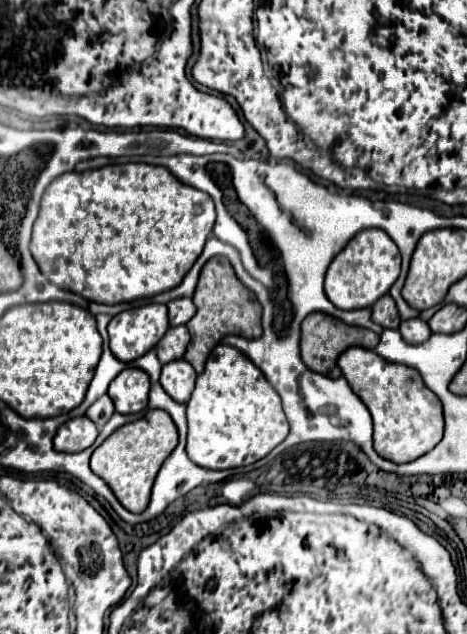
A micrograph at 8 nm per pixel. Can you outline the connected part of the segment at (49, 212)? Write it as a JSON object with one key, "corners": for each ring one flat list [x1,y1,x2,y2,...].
{"corners":[[123,163,123,165,107,165,101,169,89,169,83,173,63,173,59,175,43,193,41,199,41,209,39,209,39,217,33,225,33,235,31,235,31,255,35,259,35,263,39,265,39,269,43,271,43,275,55,283,59,289,77,293,89,301,95,303,107,303,107,305,115,305,115,303,123,303,123,301,135,301,135,299,145,299,145,297,153,297,157,293,163,293,167,289,173,289,181,283,181,279,185,277,185,273,193,267,193,263,197,261,197,257,203,251,203,245,207,241,209,231,213,229,215,223,215,207,213,207,213,199,195,189,189,187,185,183,181,183,179,179,175,179,175,175,171,175,171,171,167,171,167,167,157,167,157,165,147,165,147,163]]}

